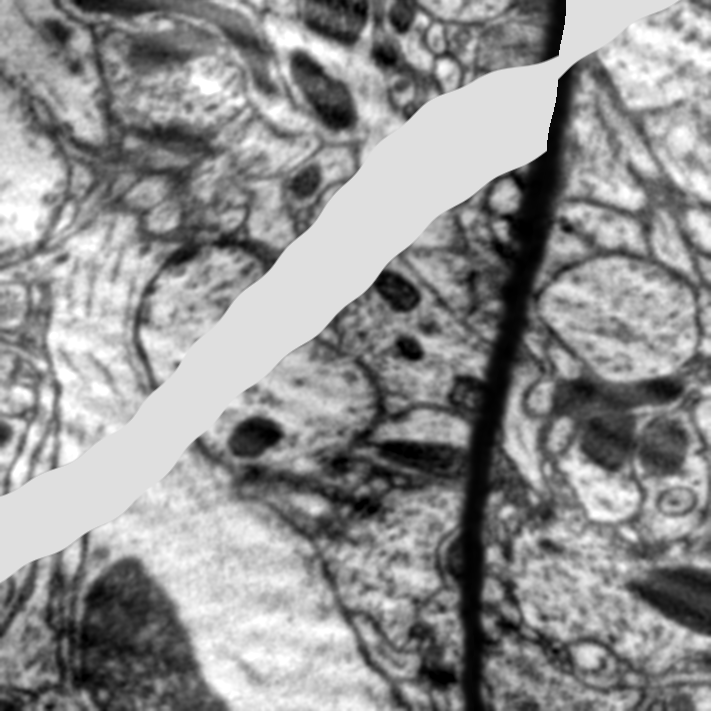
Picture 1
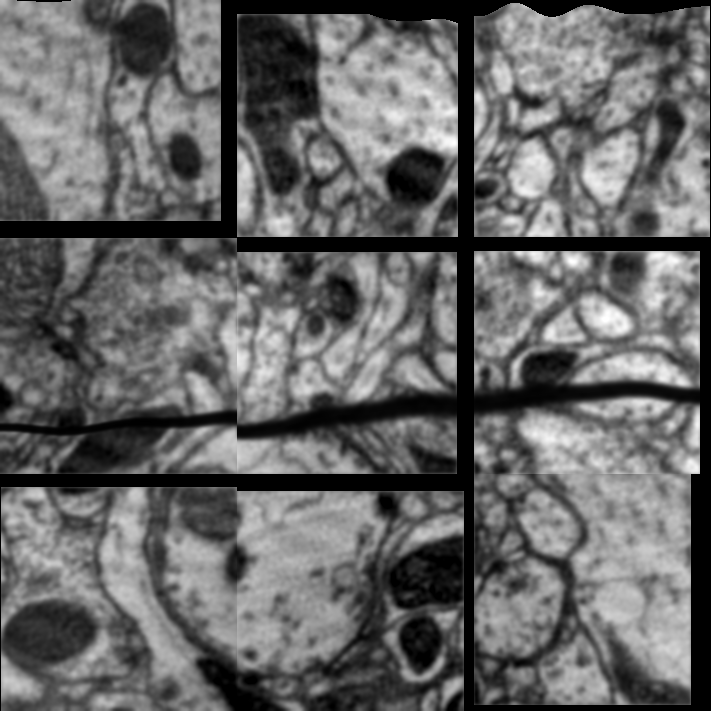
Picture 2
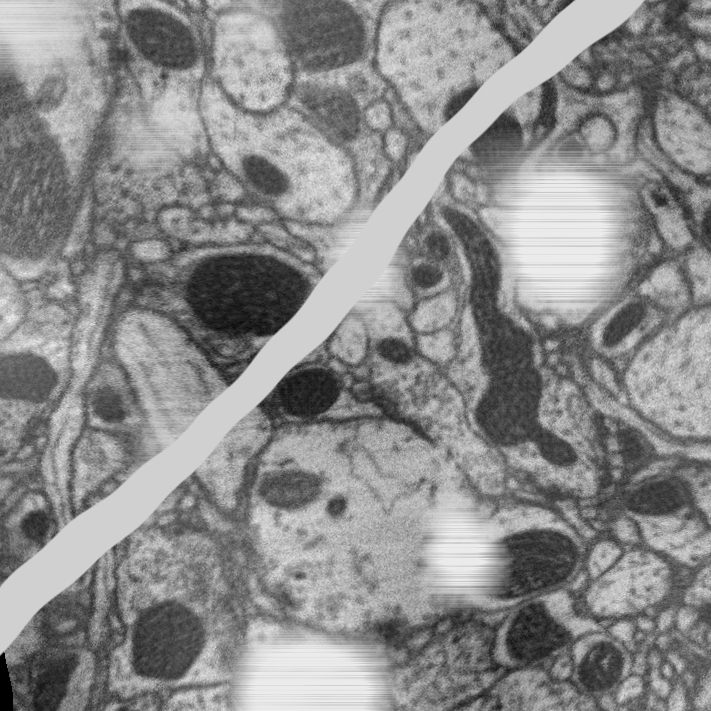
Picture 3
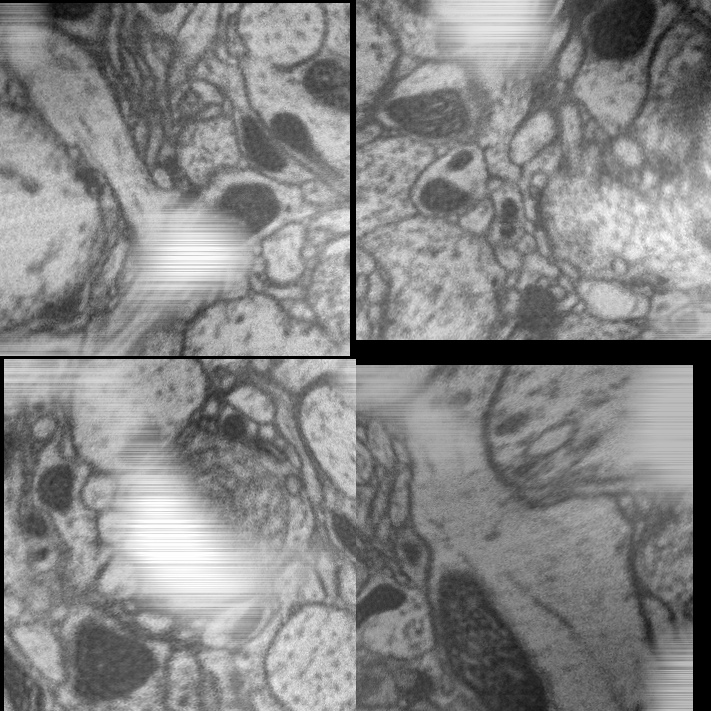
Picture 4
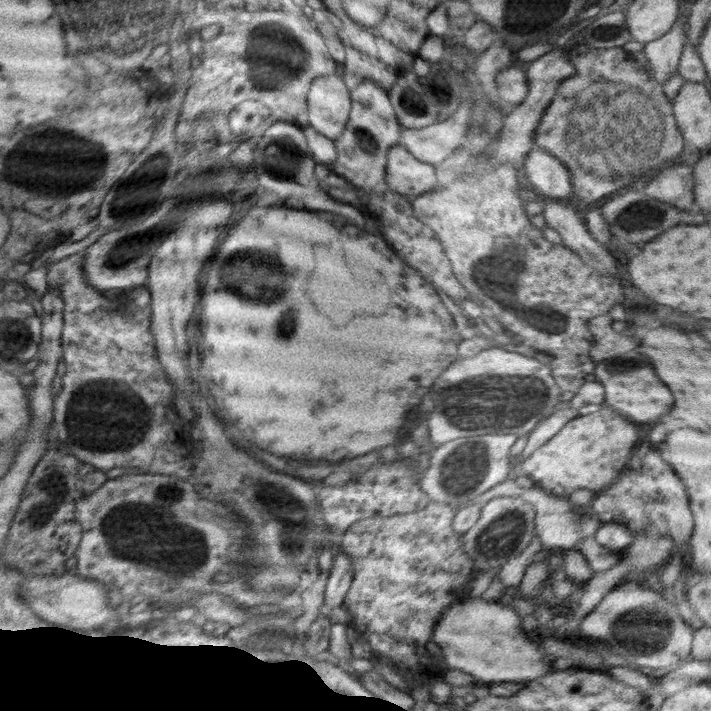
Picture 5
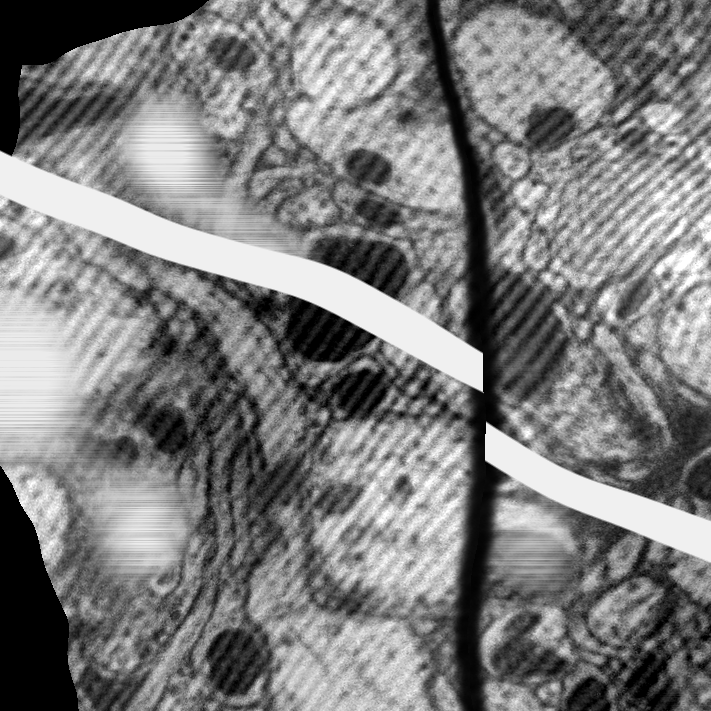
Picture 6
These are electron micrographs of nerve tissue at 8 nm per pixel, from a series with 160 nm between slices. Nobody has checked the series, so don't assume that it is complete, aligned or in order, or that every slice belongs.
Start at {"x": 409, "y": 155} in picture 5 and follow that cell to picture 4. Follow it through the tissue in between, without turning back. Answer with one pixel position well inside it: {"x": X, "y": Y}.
{"x": 40, "y": 644}

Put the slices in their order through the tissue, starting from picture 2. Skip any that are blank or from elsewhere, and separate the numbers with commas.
2, 5, 3, 6, 4, 1

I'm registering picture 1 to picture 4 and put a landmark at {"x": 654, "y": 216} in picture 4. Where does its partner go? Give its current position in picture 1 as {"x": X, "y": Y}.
{"x": 643, "y": 589}

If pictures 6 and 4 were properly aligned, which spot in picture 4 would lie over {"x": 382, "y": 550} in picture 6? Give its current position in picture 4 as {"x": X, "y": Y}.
{"x": 590, "y": 445}

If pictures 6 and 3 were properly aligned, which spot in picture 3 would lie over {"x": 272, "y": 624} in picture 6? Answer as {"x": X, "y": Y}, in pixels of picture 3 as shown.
{"x": 206, "y": 607}

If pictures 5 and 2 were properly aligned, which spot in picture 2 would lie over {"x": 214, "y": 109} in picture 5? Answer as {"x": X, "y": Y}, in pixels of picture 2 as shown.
{"x": 120, "y": 371}

